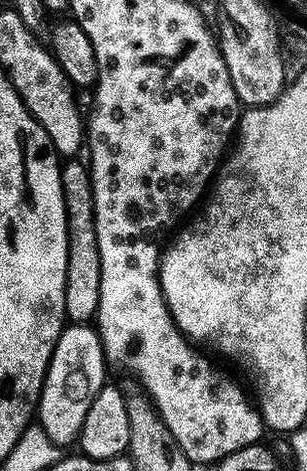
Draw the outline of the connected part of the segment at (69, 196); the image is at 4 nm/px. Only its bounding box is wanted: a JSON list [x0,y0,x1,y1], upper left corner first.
[61,162,103,326]

